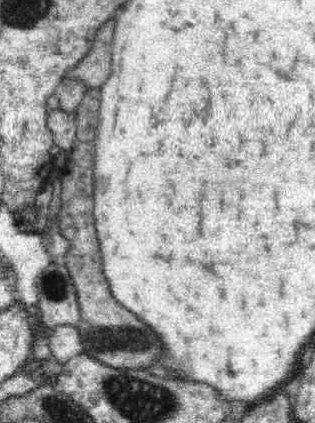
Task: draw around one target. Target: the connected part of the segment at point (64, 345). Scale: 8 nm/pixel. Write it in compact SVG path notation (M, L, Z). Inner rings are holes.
M60 325L46 334L50 355L63 367L72 357L82 352L82 343L78 328Z

